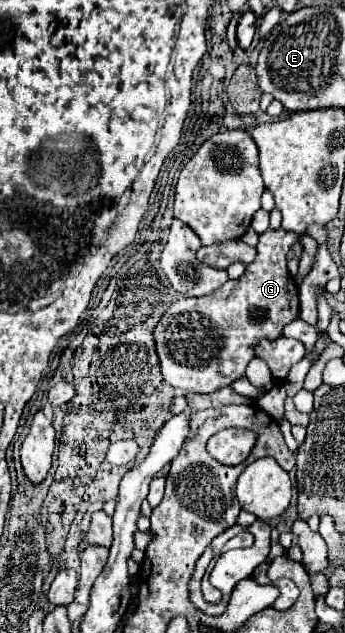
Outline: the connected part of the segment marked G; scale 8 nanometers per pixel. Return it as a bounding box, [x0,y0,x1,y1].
[153,230,299,392]

